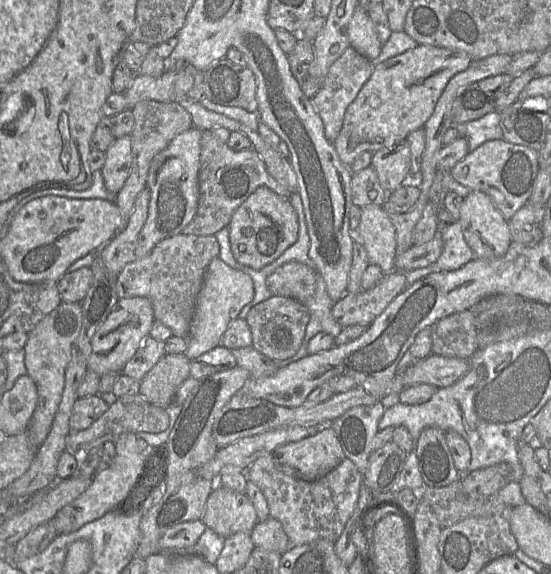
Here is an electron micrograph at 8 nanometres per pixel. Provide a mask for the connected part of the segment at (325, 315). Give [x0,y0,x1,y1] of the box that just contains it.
[302,273,343,338]

